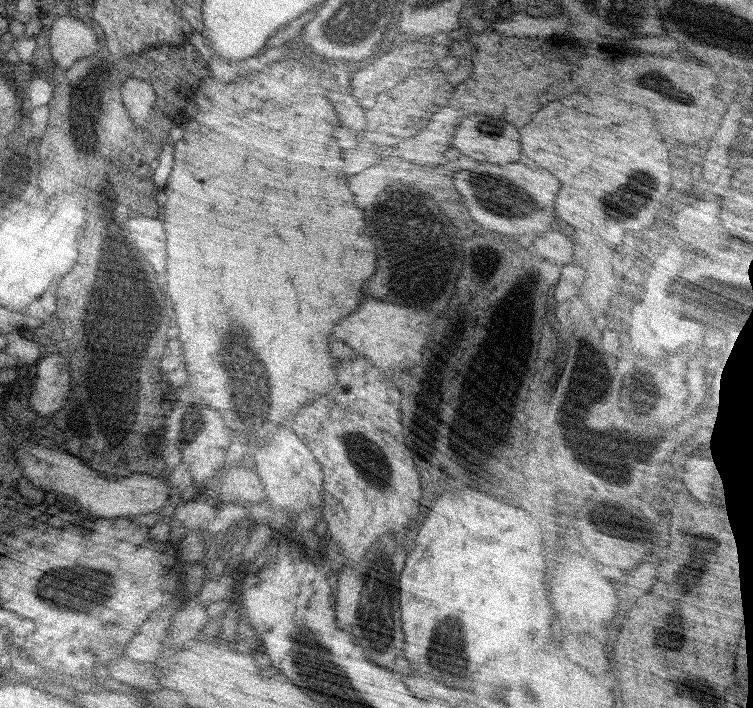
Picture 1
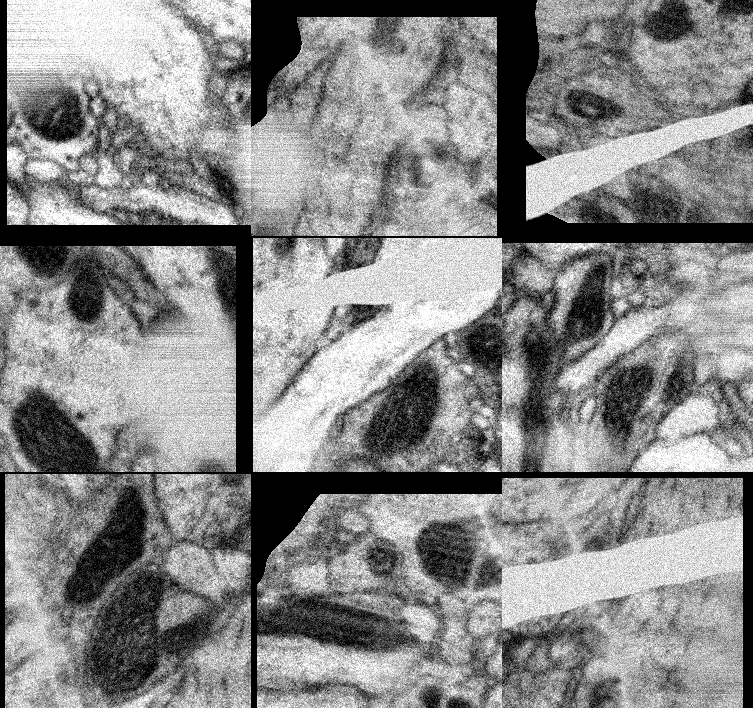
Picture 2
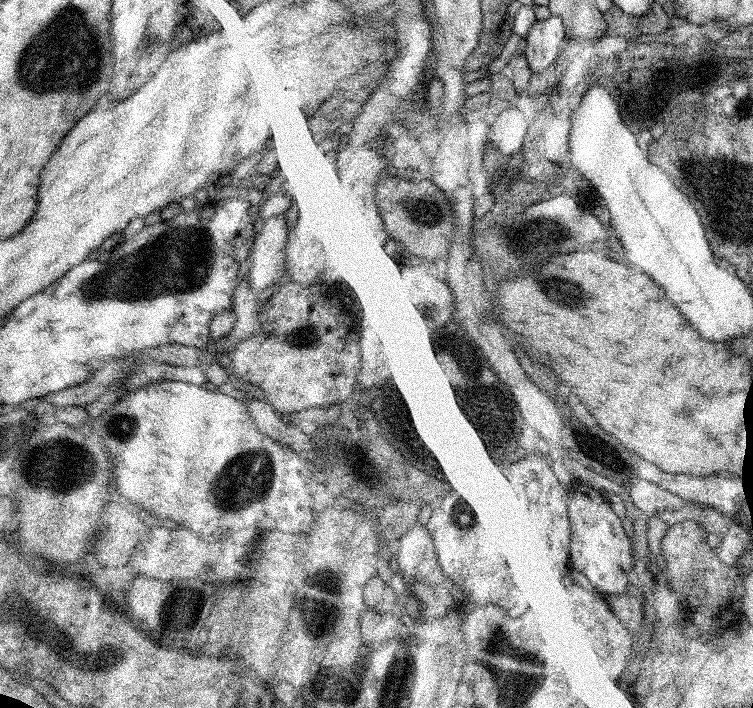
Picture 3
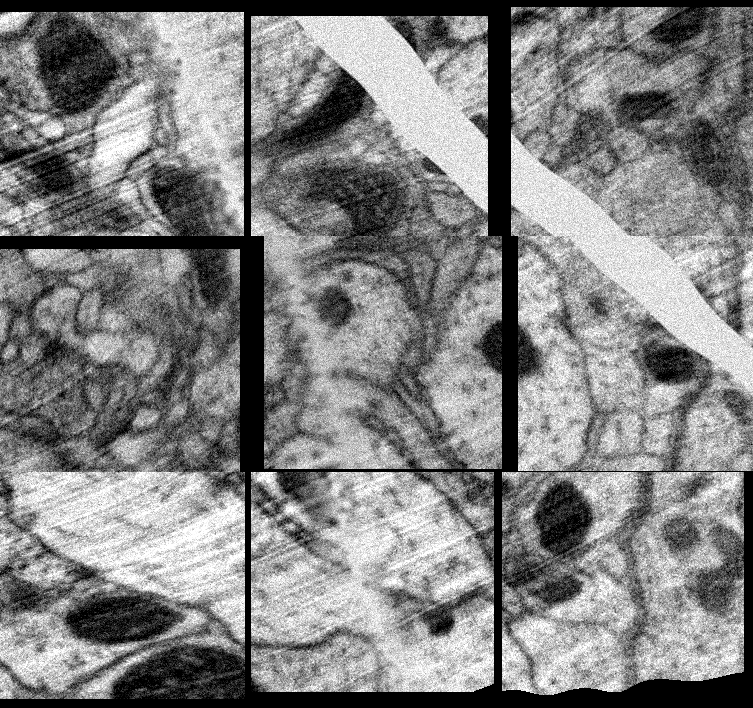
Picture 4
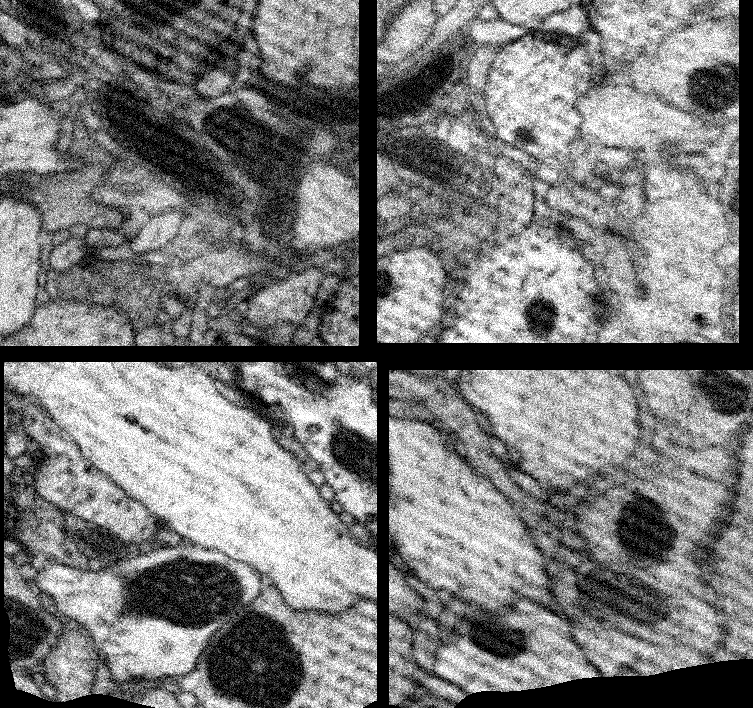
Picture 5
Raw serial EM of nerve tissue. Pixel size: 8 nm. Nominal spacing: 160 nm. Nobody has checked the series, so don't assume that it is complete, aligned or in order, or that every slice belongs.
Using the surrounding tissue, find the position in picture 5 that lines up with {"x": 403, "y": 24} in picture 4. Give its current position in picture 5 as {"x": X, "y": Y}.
{"x": 459, "y": 14}

